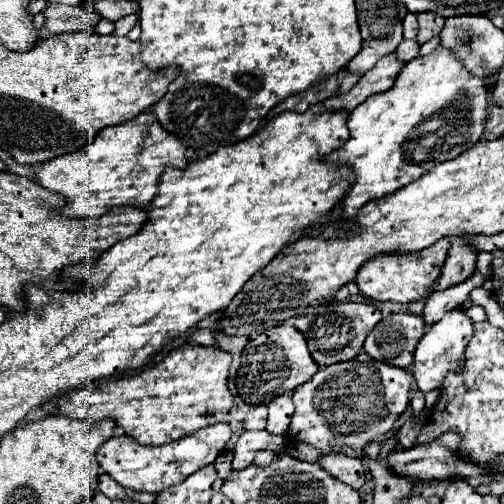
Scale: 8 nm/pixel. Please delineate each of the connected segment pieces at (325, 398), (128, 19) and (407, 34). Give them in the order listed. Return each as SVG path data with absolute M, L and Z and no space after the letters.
M364 352L350 362L334 364L328 368L320 368L310 382L298 386L292 394L292 400L296 404L296 412L292 416L290 424L290 438L302 440L306 444L312 444L314 448L322 450L324 454L336 452L338 446L352 446L354 450L362 450L362 446L392 430L392 424L396 418L408 408L410 402L410 386L412 386L412 374L408 370L382 364L378 360L372 360Z
M132 14L132 16L124 16L120 18L120 22L116 22L116 30L114 30L114 36L126 36L134 24L138 22L138 14Z
M406 14L404 18L404 38L416 38L418 34L418 22L414 14Z

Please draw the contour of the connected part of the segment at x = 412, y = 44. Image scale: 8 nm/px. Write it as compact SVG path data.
M404 40L404 42L398 46L398 50L396 50L396 54L398 54L398 58L400 58L402 62L408 62L408 60L416 58L418 52L420 52L420 44L416 44L416 40Z

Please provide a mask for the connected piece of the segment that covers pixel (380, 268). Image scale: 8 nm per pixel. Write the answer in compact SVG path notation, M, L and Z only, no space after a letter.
M438 240L424 252L414 252L414 254L386 254L386 256L376 256L368 264L364 264L358 272L356 284L360 288L360 294L378 300L378 302L416 302L424 300L432 294L432 288L436 286L436 278L440 278L444 260L448 256L450 240Z

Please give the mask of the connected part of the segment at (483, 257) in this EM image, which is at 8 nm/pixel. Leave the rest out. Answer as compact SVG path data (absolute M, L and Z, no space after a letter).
M482 252L482 254L478 256L478 272L482 272L482 274L484 274L484 278L488 278L488 280L490 280L490 276L492 276L490 262L492 262L492 254Z

